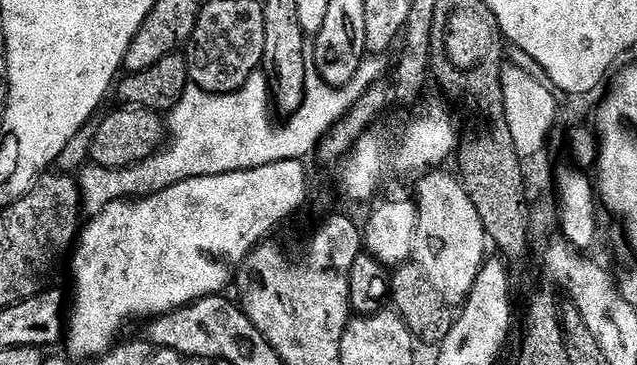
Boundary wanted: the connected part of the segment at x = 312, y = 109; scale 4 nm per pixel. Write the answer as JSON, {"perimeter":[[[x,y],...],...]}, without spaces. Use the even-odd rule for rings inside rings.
{"perimeter":[[[382,54],[366,56],[359,74],[345,85],[329,85],[318,75],[314,76],[306,91],[302,110],[288,120],[291,121],[288,125],[275,125],[271,118],[271,82],[266,72],[256,71],[243,89],[231,94],[209,94],[191,83],[169,113],[169,140],[165,147],[139,165],[127,169],[110,169],[91,163],[78,174],[83,208],[91,215],[103,213],[114,201],[148,197],[185,179],[244,173],[246,169],[281,163],[288,160],[287,149],[318,150],[328,131],[374,90],[372,88],[388,69],[390,72],[391,63],[389,67],[387,60]]]}

